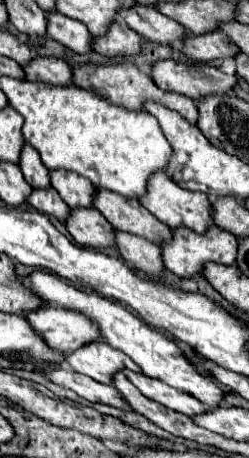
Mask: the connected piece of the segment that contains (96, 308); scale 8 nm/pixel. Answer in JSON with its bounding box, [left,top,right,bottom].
[28,272,224,408]

